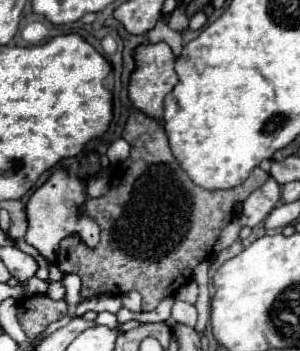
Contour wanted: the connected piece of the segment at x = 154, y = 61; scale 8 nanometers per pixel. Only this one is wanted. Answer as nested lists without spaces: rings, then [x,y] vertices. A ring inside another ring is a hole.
[[[168,44],[140,46],[134,52],[138,70],[130,80],[130,100],[134,106],[154,118],[162,118],[164,96],[178,84],[174,56]]]

